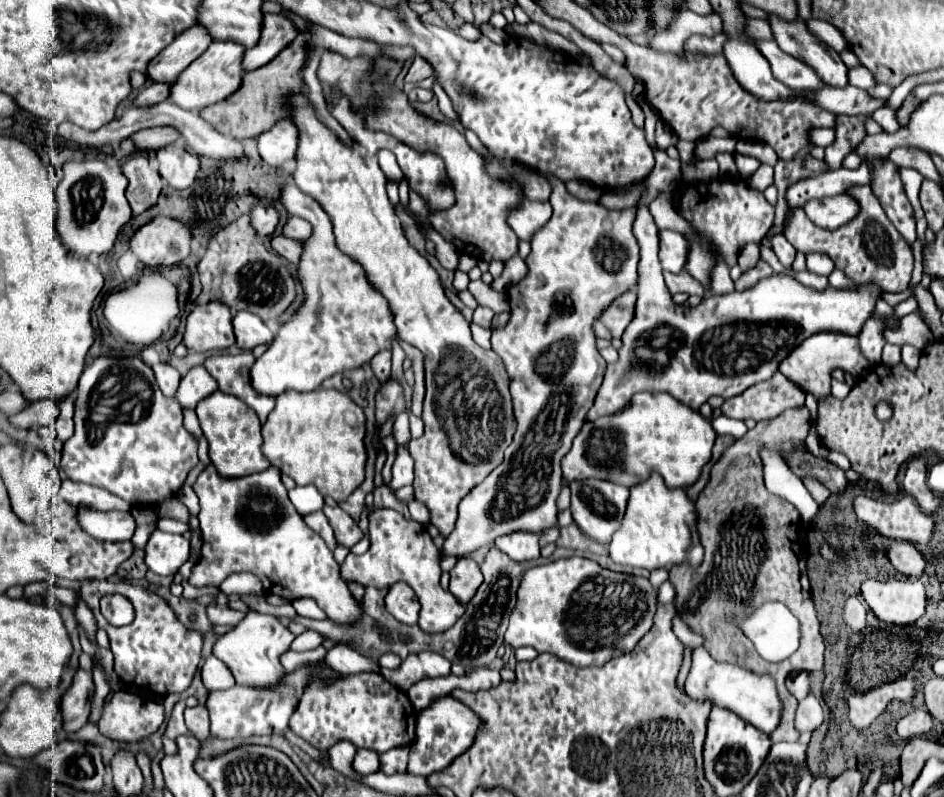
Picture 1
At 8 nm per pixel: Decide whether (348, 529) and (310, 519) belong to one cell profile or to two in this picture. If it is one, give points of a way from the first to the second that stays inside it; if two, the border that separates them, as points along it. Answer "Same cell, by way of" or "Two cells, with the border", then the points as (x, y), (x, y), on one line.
Two cells, with the border (322, 510), (325, 513), (326, 517), (328, 517), (330, 525), (332, 525), (332, 529), (334, 529), (335, 540), (333, 543)

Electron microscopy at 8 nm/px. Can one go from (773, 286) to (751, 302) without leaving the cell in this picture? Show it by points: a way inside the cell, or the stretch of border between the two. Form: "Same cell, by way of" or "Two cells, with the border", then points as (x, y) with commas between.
Same cell, by way of (761, 296)

